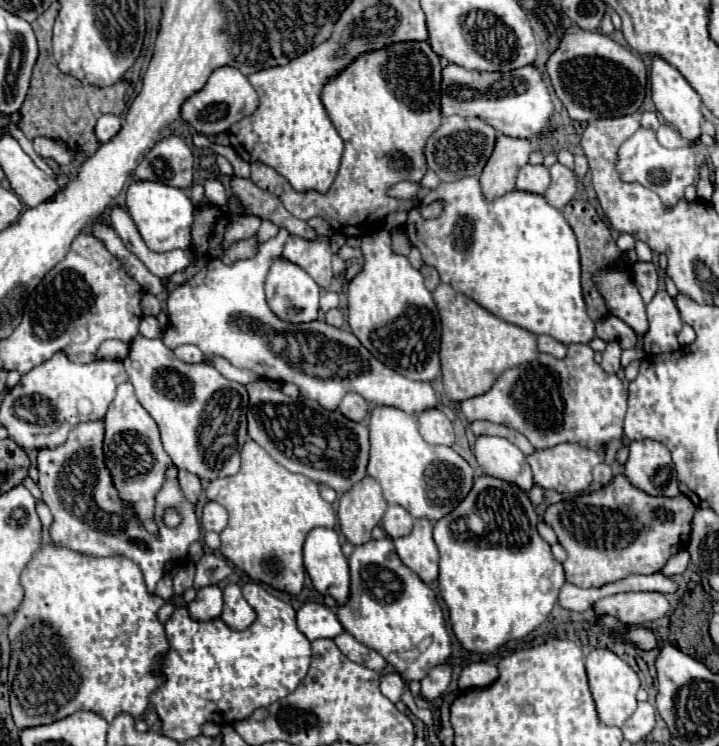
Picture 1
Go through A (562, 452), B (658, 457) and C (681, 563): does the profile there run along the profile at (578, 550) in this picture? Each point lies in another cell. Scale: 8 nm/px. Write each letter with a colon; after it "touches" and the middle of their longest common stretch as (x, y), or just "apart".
A: touches (579, 493)
B: touches (645, 491)
C: touches (670, 557)

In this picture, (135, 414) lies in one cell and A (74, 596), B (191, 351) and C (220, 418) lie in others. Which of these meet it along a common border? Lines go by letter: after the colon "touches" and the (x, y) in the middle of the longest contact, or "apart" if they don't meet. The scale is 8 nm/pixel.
A: apart
B: apart
C: touches (154, 421)

